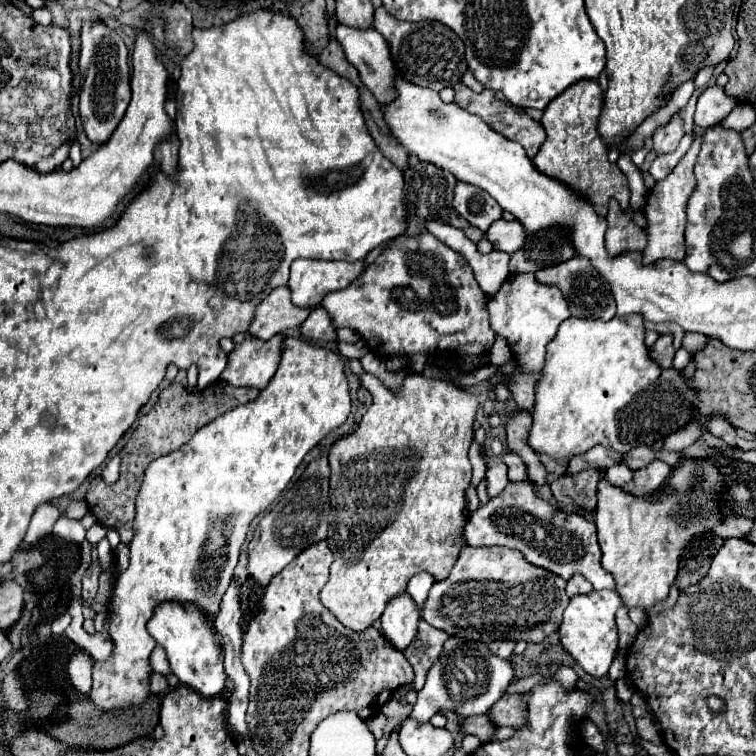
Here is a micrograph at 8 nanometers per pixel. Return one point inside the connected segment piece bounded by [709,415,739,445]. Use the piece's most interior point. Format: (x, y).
(717, 426)

